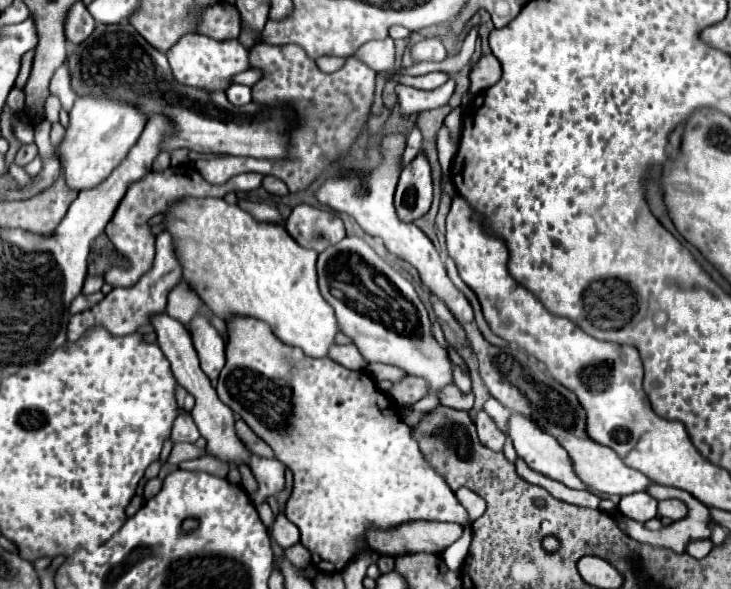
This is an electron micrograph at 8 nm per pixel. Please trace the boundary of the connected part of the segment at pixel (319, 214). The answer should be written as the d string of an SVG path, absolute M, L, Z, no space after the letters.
M309 204L295 206L285 222L285 228L301 246L313 248L317 252L345 238L345 226L339 216Z

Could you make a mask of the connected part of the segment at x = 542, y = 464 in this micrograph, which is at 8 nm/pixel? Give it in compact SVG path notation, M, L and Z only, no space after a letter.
M511 414L509 422L507 422L507 436L513 442L517 456L523 458L529 464L529 468L533 468L535 472L541 472L541 474L545 474L557 482L563 482L569 488L589 490L589 486L585 486L585 482L581 482L581 478L577 478L577 472L573 470L573 462L571 462L567 450L551 434L543 432L533 420L525 418L523 414Z

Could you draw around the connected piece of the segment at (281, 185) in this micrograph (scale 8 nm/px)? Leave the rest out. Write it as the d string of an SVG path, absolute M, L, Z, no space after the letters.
M263 176L263 188L265 188L267 192L279 194L279 196L283 196L283 194L289 192L287 186L285 186L285 182L279 180L279 178L275 178L275 176Z

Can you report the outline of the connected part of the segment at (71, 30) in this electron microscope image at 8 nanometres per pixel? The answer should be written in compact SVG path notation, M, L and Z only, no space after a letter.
M77 2L67 14L67 22L65 22L67 40L73 44L81 44L81 42L85 42L85 38L89 38L89 34L93 30L95 30L93 16L83 6L83 2Z

